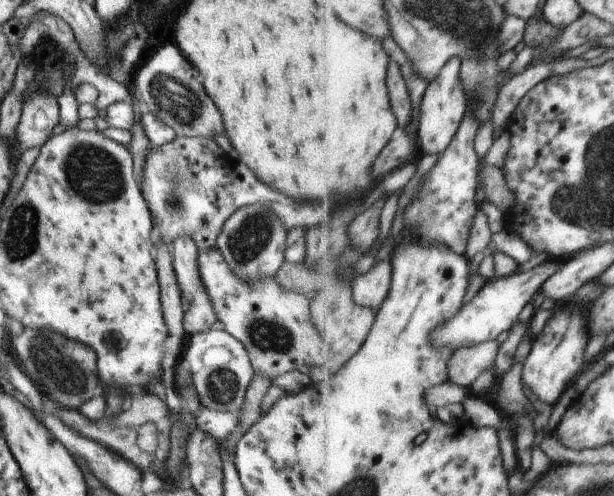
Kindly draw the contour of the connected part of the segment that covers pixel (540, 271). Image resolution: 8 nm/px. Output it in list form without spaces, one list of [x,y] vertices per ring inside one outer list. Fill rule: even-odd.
[[[548,258],[544,263],[527,272],[518,271],[508,278],[492,278],[472,302],[466,301],[458,316],[454,316],[446,324],[442,324],[438,332],[434,332],[434,346],[456,349],[472,347],[472,344],[495,341],[504,332],[510,332],[518,322],[520,314],[524,312],[526,304],[534,298],[534,294],[564,266],[566,266],[566,259]]]

